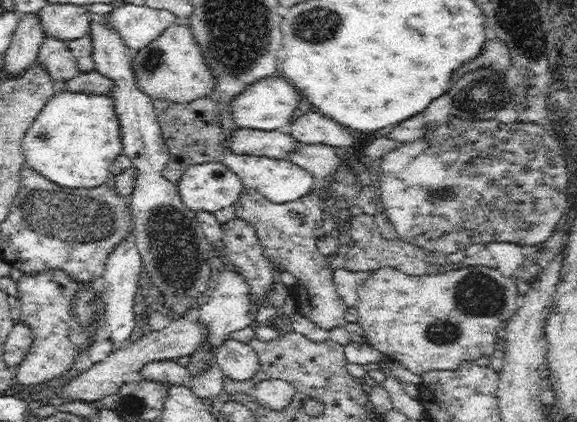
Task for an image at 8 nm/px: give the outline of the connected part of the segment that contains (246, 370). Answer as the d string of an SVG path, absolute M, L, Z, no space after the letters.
M229 338L217 347L214 360L227 378L236 381L250 379L260 369L251 345Z

